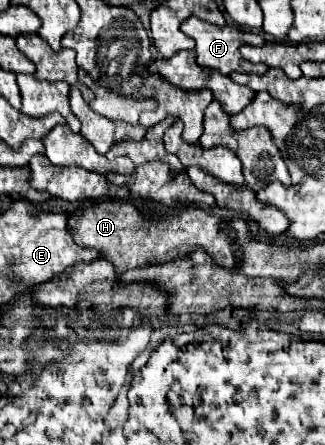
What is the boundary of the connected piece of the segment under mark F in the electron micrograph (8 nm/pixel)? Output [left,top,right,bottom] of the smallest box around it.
[181,17,266,75]

